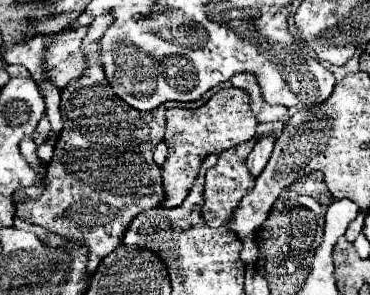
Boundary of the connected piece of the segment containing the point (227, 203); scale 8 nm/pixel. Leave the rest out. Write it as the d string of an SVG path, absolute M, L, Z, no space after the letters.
M250 139L242 145L236 145L228 151L224 151L218 157L218 163L206 173L206 189L204 189L204 219L210 227L220 227L224 223L228 223L232 219L234 209L238 207L238 203L242 201L244 195L248 195L254 187L254 177L250 177L250 173L246 173L246 157L252 151L252 147L256 145L256 139Z

